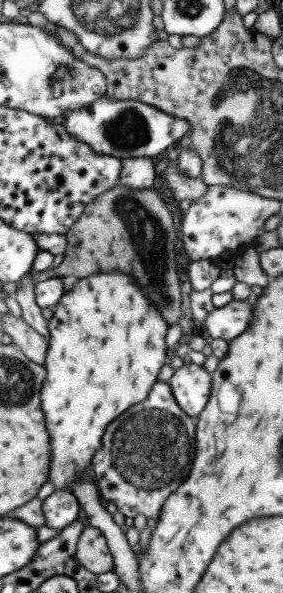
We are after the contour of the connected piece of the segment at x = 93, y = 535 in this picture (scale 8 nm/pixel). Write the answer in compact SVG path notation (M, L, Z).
M88 526L84 530L78 542L77 558L82 566L97 576L115 568L115 558L108 545L108 538L98 528Z

